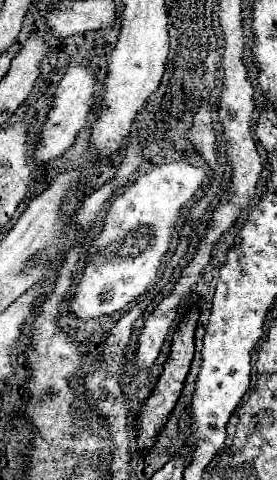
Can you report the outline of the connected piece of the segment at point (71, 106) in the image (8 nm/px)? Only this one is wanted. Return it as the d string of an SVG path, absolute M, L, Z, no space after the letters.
M71 64L67 68L65 76L61 78L61 82L57 84L51 110L47 114L47 120L45 120L41 132L39 132L39 142L35 144L35 152L33 152L33 160L37 164L47 164L47 162L59 158L65 150L71 148L79 130L87 126L87 116L91 114L91 106L93 106L91 96L95 92L97 92L95 74L91 72L91 68L81 66L81 64Z

